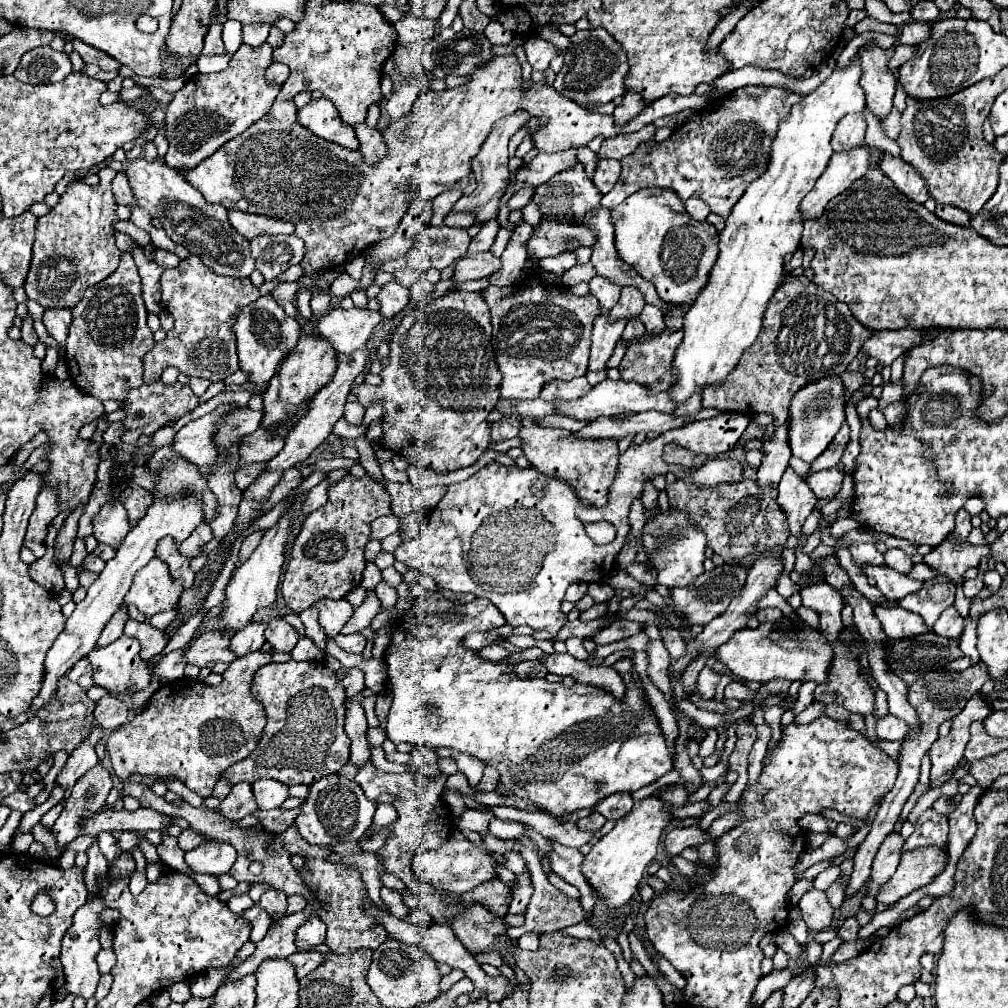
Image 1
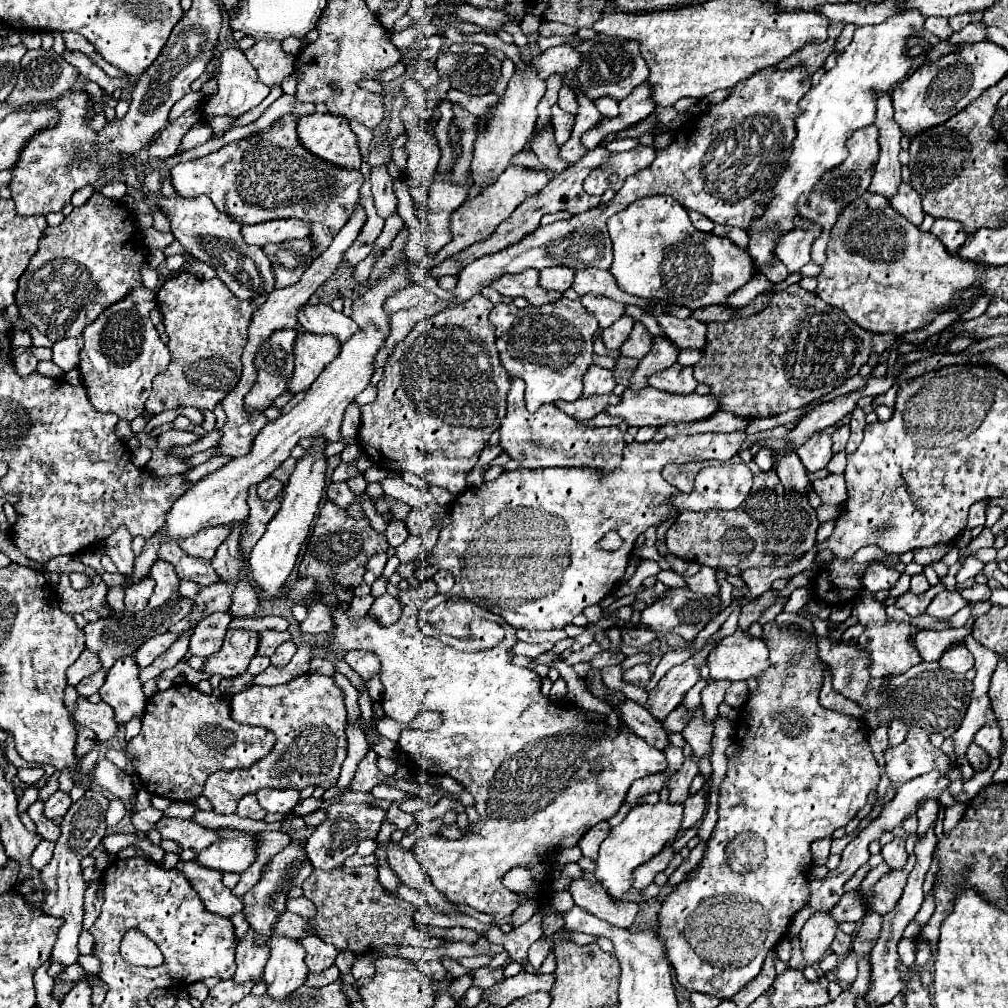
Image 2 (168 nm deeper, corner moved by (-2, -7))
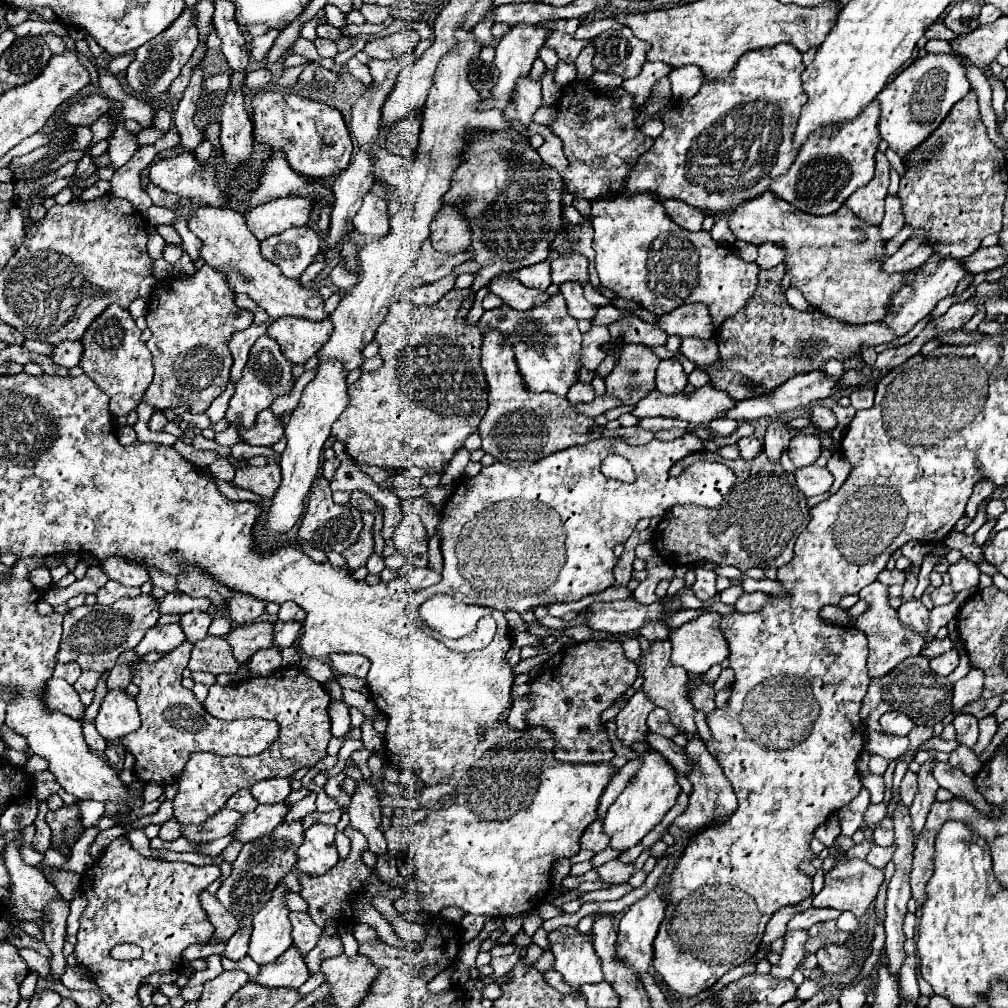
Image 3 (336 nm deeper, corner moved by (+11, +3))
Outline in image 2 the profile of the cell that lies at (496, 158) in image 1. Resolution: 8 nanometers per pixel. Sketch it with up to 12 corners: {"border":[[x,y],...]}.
{"border":[[515,71],[475,141],[481,191],[529,143],[545,81]]}

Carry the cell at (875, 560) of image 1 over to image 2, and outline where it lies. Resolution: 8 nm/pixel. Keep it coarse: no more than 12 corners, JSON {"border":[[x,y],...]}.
{"border":[[877,561],[861,577],[865,591],[889,589],[899,571]]}

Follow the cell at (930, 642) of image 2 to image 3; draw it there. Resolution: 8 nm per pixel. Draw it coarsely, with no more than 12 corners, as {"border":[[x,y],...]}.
{"border":[[934,639],[922,651],[924,657],[934,659],[954,649],[950,639]]}

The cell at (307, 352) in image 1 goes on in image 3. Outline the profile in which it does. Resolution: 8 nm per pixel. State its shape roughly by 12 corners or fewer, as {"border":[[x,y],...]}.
{"border":[[274,319],[268,327],[286,359],[306,363],[332,335],[332,321]]}

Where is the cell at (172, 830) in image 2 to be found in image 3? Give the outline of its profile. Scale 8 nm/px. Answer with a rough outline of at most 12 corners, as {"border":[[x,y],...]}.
{"border":[[222,809],[204,825],[182,825],[188,841],[214,841],[236,831],[240,813]]}

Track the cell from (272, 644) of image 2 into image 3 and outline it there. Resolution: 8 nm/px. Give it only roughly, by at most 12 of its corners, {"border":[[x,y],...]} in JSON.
{"border":[[274,623],[276,645],[292,647],[298,641],[302,623]]}

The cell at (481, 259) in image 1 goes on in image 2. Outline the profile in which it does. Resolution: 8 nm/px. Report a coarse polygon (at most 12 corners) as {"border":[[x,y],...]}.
{"border":[[539,271],[503,275],[489,287],[505,297],[525,297],[531,305],[553,303],[557,291],[537,283]]}

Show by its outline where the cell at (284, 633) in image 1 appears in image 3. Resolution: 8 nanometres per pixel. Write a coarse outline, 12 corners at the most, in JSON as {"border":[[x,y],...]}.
{"border":[[260,649],[248,659],[256,677],[266,677],[282,665],[278,649]]}

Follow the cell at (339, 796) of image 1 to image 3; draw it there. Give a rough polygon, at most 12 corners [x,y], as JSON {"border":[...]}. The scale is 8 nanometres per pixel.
{"border":[[312,825],[296,871],[324,875],[338,863],[334,825]]}

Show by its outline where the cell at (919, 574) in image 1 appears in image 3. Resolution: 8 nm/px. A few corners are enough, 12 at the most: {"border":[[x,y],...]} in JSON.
{"border":[[988,519],[974,535],[978,545],[984,545],[990,537],[996,519]]}

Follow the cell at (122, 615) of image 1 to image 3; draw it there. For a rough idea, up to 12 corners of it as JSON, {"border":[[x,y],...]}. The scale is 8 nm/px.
{"border":[[58,663],[54,675],[70,685],[80,677],[76,663]]}

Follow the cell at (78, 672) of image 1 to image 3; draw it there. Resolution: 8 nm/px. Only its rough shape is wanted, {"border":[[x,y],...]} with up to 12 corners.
{"border":[[82,671],[76,693],[94,691],[100,673]]}

